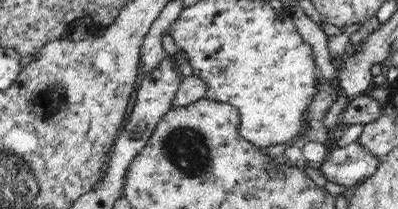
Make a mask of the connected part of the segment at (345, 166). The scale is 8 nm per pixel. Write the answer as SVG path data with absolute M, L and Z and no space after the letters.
M356 140L345 147L334 146L329 154L327 151L319 170L327 181L345 186L349 190L371 176L381 159Z

